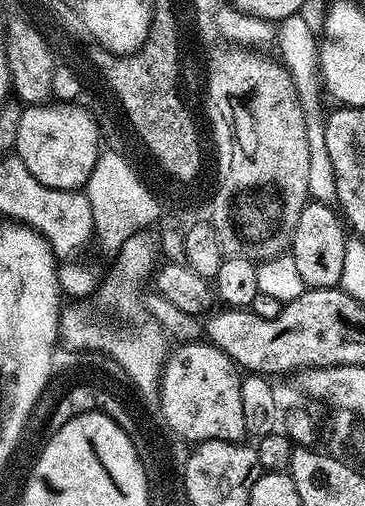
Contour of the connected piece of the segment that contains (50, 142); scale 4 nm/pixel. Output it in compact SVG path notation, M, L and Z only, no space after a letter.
M45 103L23 108L16 127L16 157L48 188L81 190L100 152L97 120L74 103Z

